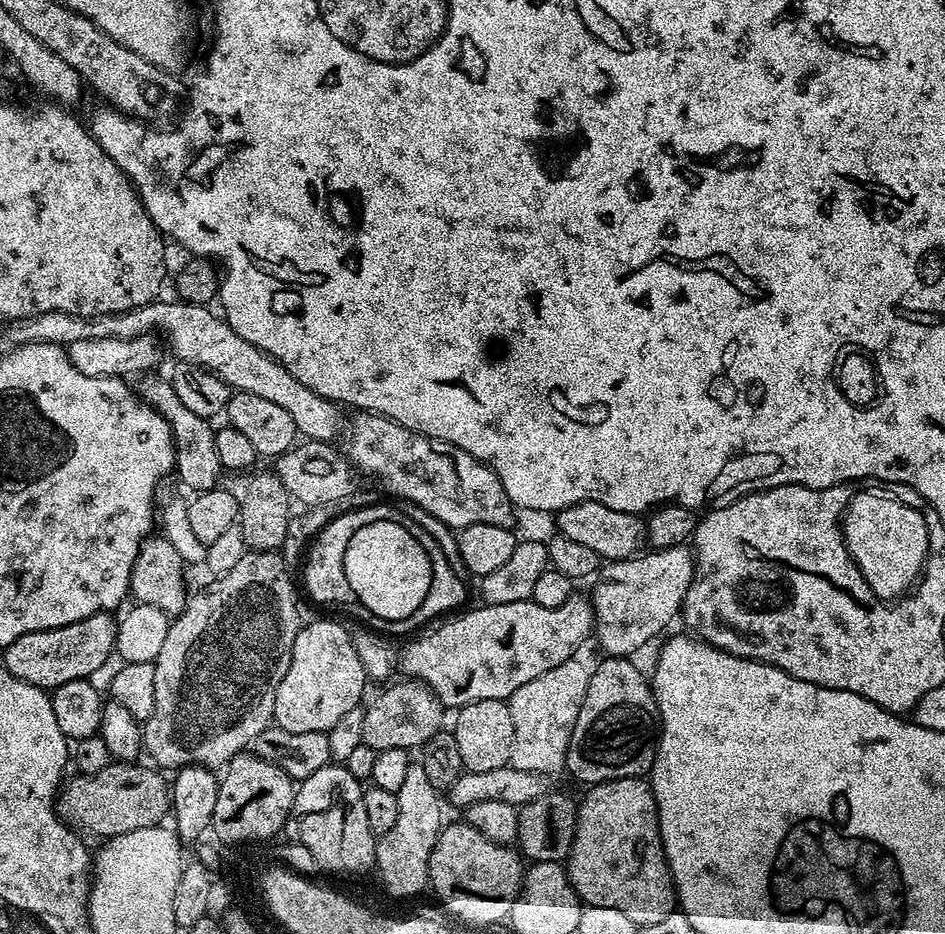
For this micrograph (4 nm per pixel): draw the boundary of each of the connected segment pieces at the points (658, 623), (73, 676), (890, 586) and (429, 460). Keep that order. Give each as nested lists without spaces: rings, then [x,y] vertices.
[[[691,547],[658,548],[646,552],[631,560],[605,563],[595,581],[596,589],[590,592],[594,640],[605,648],[608,656],[631,657],[631,652],[650,643],[675,616],[677,619],[684,606],[686,590],[696,574]]]
[[[99,612],[70,626],[22,634],[3,649],[2,662],[14,678],[36,688],[51,690],[71,680],[87,680],[116,647],[117,621],[107,612]]]
[[[860,492],[851,497],[842,517],[844,544],[858,566],[862,578],[868,584],[869,593],[880,602],[896,602],[905,594],[913,591],[919,581],[924,562],[928,559],[928,518],[922,511],[895,500],[892,496],[883,496],[880,492]]]
[[[357,411],[352,425],[347,425],[349,464],[357,473],[373,476],[382,487],[420,508],[425,508],[448,528],[466,526],[502,526],[512,528],[514,505],[498,474],[478,458],[466,454],[450,442],[424,436],[376,412]]]

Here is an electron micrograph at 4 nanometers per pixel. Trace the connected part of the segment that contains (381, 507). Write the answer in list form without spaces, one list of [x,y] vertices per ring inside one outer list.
[[[373,502],[366,508],[353,508],[352,511],[330,521],[317,536],[311,537],[309,544],[312,545],[309,546],[308,557],[304,560],[304,584],[302,580],[302,588],[306,596],[306,591],[308,591],[308,596],[314,603],[341,604],[341,606],[353,603],[354,597],[350,590],[350,582],[346,582],[346,570],[344,569],[346,546],[350,546],[350,538],[354,538],[354,534],[358,534],[358,530],[362,530],[362,526],[370,526],[370,522],[385,522],[384,516],[392,516],[392,512],[388,512],[391,506],[392,504],[388,502]]]

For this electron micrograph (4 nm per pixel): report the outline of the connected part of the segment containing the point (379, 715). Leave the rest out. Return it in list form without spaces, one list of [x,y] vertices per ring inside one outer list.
[[[408,678],[387,685],[369,705],[362,720],[362,743],[376,752],[388,749],[415,750],[443,729],[446,710],[436,695],[422,682]]]

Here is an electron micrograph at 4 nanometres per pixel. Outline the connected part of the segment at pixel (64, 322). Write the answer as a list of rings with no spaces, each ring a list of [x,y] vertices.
[[[153,302],[142,306],[141,308],[135,308],[129,312],[119,312],[118,314],[106,314],[105,316],[75,316],[74,314],[66,314],[65,312],[43,312],[40,316],[26,316],[23,320],[14,320],[7,325],[8,336],[12,339],[11,343],[13,345],[18,344],[59,344],[61,346],[67,346],[78,342],[82,338],[134,338],[135,336],[148,336],[149,334],[158,334],[156,332],[161,332],[162,335],[168,339],[168,344],[172,347],[172,352],[177,357],[177,361],[183,362],[185,364],[200,364],[206,370],[210,370],[218,378],[222,378],[222,382],[226,382],[229,388],[237,392],[246,392],[248,394],[258,394],[258,398],[267,398],[270,402],[276,403],[277,406],[282,406],[282,410],[287,410],[290,414],[290,418],[294,418],[296,423],[296,431],[301,437],[310,440],[323,440],[325,442],[335,441],[335,436],[342,432],[342,424],[340,428],[340,412],[342,412],[341,405],[337,404],[335,400],[327,400],[322,398],[318,394],[314,394],[314,390],[310,390],[306,386],[302,386],[302,382],[298,382],[298,378],[294,378],[294,374],[290,374],[290,370],[286,370],[284,364],[279,364],[278,361],[273,356],[269,356],[267,352],[263,352],[258,346],[254,346],[250,342],[246,342],[246,338],[242,338],[242,334],[235,332],[230,325],[228,325],[227,320],[224,319],[223,315],[217,314],[216,316],[211,311],[211,307],[202,304],[185,304],[183,302],[175,302],[176,304],[160,304],[161,302]]]

